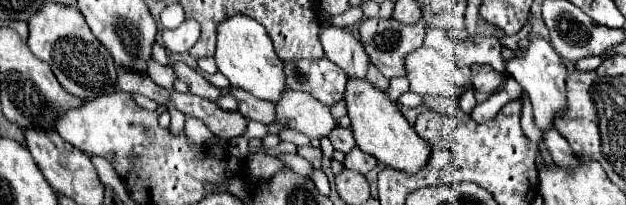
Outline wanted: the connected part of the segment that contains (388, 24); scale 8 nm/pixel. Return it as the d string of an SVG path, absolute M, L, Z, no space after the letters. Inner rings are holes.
M369 18L359 26L359 36L361 36L361 44L371 60L371 64L385 76L385 78L397 78L397 76L405 76L405 68L403 68L403 60L405 56L413 50L419 48L423 44L423 32L425 30L425 22L421 20L417 26L405 26L397 20L381 20L381 18Z

